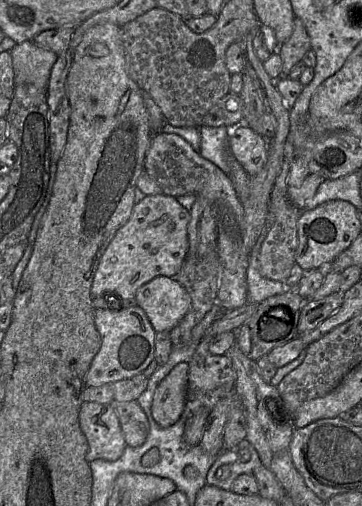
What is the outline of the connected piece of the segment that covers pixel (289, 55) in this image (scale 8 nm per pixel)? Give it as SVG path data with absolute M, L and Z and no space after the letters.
M295 16L292 35L277 50L282 58L282 77L288 77L293 66L301 61L310 49L311 42L305 25Z

